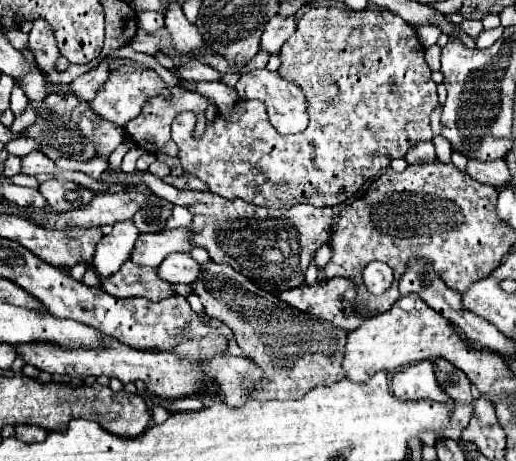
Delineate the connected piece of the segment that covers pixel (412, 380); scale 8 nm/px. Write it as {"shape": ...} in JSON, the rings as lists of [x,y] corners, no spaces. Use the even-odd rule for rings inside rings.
{"shape":[[[419,361],[411,367],[403,367],[397,371],[391,379],[393,393],[401,401],[419,401],[419,399],[431,399],[437,403],[445,403],[449,411],[453,411],[455,403],[453,399],[441,389],[441,385],[435,379],[431,361]]]}

